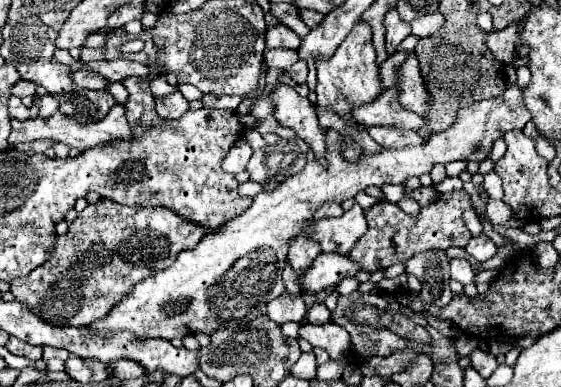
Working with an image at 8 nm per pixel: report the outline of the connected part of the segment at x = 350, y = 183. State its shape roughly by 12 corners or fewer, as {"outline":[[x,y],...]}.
{"outline":[[515,84],[425,146],[303,172],[137,284],[89,332],[173,340],[265,314],[321,204],[483,162],[531,116]]}

